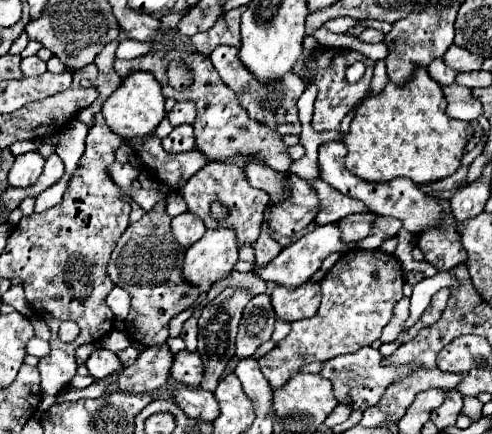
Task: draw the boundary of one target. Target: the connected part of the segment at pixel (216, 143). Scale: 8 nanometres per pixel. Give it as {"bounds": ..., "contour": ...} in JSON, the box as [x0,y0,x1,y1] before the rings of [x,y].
{"bounds":[114,47,292,173],"contour":[[[162,47],[154,53],[142,55],[138,59],[130,59],[130,61],[114,61],[114,71],[120,77],[126,77],[132,71],[148,71],[156,77],[156,81],[160,81],[164,93],[168,89],[168,81],[166,81],[166,65],[174,59],[182,59],[184,63],[192,65],[194,71],[194,83],[184,91],[184,93],[174,93],[174,97],[178,101],[196,101],[197,116],[193,123],[194,137],[196,137],[196,149],[200,153],[206,155],[208,161],[228,161],[232,157],[246,157],[246,153],[258,153],[258,157],[262,157],[266,161],[266,165],[270,165],[272,169],[278,169],[280,173],[286,173],[292,159],[286,153],[286,147],[282,143],[282,137],[278,133],[274,133],[272,129],[268,129],[266,125],[254,121],[248,117],[248,113],[240,107],[234,91],[230,91],[230,87],[224,85],[224,81],[218,77],[210,57],[200,55],[200,53],[188,53],[184,49],[176,49],[176,47]]]}

